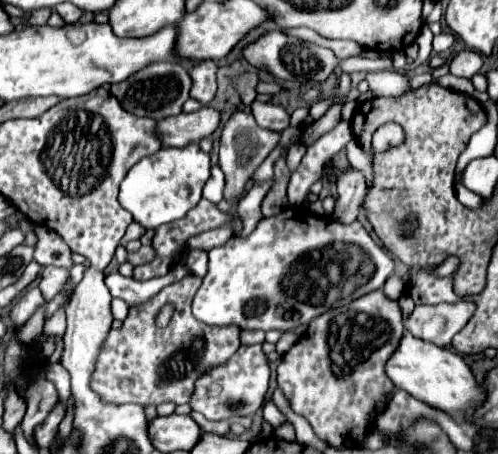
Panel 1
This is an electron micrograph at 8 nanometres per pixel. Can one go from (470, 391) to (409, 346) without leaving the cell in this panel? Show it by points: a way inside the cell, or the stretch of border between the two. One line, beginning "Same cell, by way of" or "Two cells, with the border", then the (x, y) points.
Same cell, by way of (451, 386)

